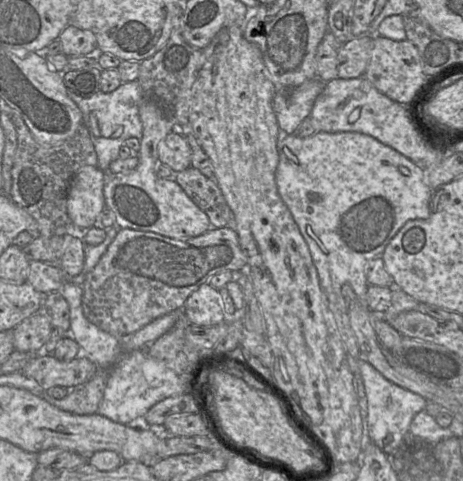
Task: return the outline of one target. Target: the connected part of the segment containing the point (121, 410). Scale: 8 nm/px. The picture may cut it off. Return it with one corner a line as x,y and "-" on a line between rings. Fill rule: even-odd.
115,225
106,230
106,237
99,245
84,244
84,266
77,276
68,276
64,272
64,285
61,293
66,299
70,310
69,334
81,347
81,353
96,363
101,370
108,370
104,395
98,408
98,413
122,424
142,424
142,419
148,410
156,403
188,392
189,376
181,376
166,367
162,362
149,356
146,350
137,349
123,352
120,338
102,330
90,322
83,313
82,284
86,275
96,266
110,243
116,237

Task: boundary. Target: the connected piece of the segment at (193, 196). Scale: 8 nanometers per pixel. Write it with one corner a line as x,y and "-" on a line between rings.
190,166
189,168
177,172
175,180
187,194
187,196
202,210
204,211
214,228
233,227
234,216
232,210
227,204
220,188
218,187
214,178
208,178
203,175
199,170

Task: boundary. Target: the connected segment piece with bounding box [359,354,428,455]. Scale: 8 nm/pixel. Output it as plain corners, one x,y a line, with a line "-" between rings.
361,354
359,368
368,402
369,438
384,453
390,455
400,446
403,438
408,434
413,418
425,409
428,402
422,396
388,381
370,363
362,359

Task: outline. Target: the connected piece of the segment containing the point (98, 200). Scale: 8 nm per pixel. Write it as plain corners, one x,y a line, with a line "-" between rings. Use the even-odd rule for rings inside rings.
83,166
73,176
67,193
67,213
72,223
80,230
94,227
100,221
100,215
105,209
103,194
106,174
97,166

